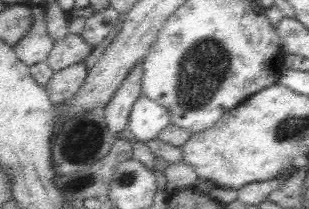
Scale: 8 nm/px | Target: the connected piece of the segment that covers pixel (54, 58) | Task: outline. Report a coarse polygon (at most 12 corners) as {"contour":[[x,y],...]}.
{"contour":[[80,35],[54,43],[45,64],[54,74],[93,50]]}

